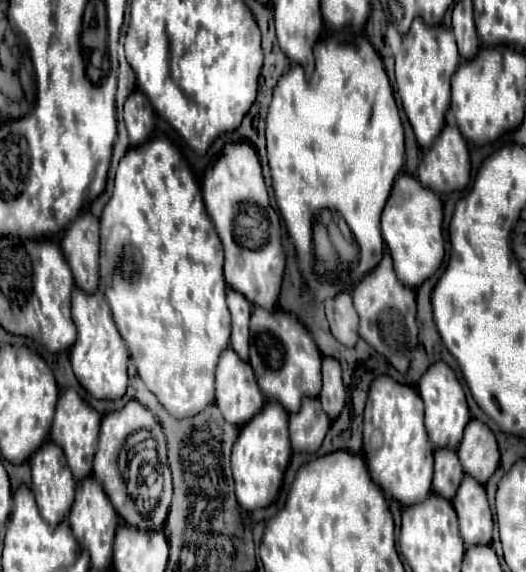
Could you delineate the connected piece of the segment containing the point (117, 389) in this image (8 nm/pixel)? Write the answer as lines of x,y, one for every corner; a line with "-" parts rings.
73,290
73,322
77,326
77,342
71,348
71,366
79,384
97,400
119,400
127,390
127,346
115,328
111,310
103,292
85,294

